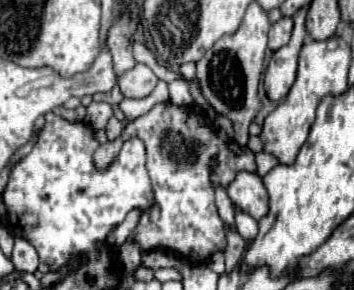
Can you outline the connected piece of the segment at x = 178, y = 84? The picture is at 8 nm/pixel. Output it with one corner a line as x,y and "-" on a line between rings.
176,79
176,81
168,83
168,91
170,91
170,97
168,97
170,103
174,103
178,107
194,105
194,99
192,99
192,95
188,91
188,85
182,79

